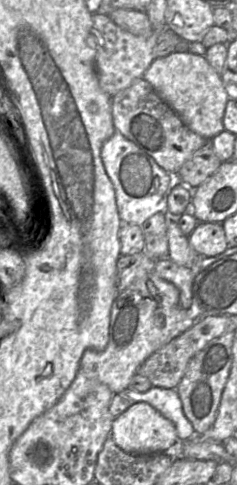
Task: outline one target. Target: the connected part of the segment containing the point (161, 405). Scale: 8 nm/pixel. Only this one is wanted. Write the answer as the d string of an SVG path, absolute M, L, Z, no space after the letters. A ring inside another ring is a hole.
M152 386L146 392L138 392L128 387L120 395L129 401L146 402L173 422L179 440L188 440L195 434L192 423L184 414L182 402L176 389Z

